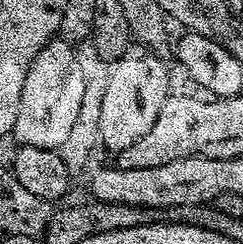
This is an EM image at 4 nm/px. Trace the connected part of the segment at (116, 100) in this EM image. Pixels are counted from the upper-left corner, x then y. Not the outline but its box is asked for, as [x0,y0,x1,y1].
[98,44,172,155]

